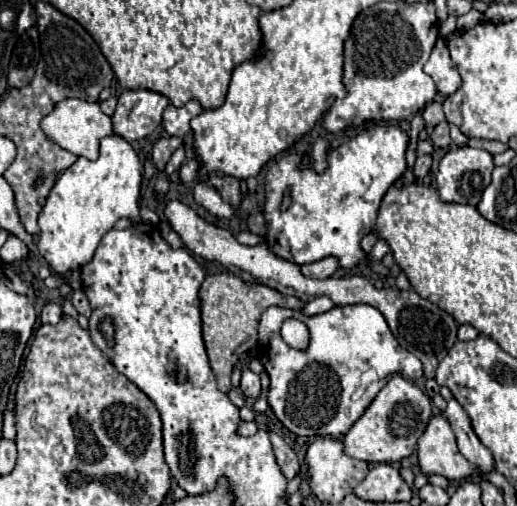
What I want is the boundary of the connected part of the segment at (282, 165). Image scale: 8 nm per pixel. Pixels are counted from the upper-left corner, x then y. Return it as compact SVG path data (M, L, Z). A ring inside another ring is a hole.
M378 122L376 126L364 128L360 134L352 136L348 142L340 144L338 148L328 150L326 160L328 168L324 172L314 170L314 162L308 160L304 166L304 154L288 154L278 160L266 174L264 186L264 218L266 218L266 244L272 254L294 262L298 266L318 262L326 256L336 256L342 262L342 268L354 268L360 260L364 260L364 252L360 248L360 240L366 230L372 226L378 206L386 190L406 172L406 148L408 148L408 134L396 126ZM284 196L290 196L292 204L286 212L280 212L280 204Z

